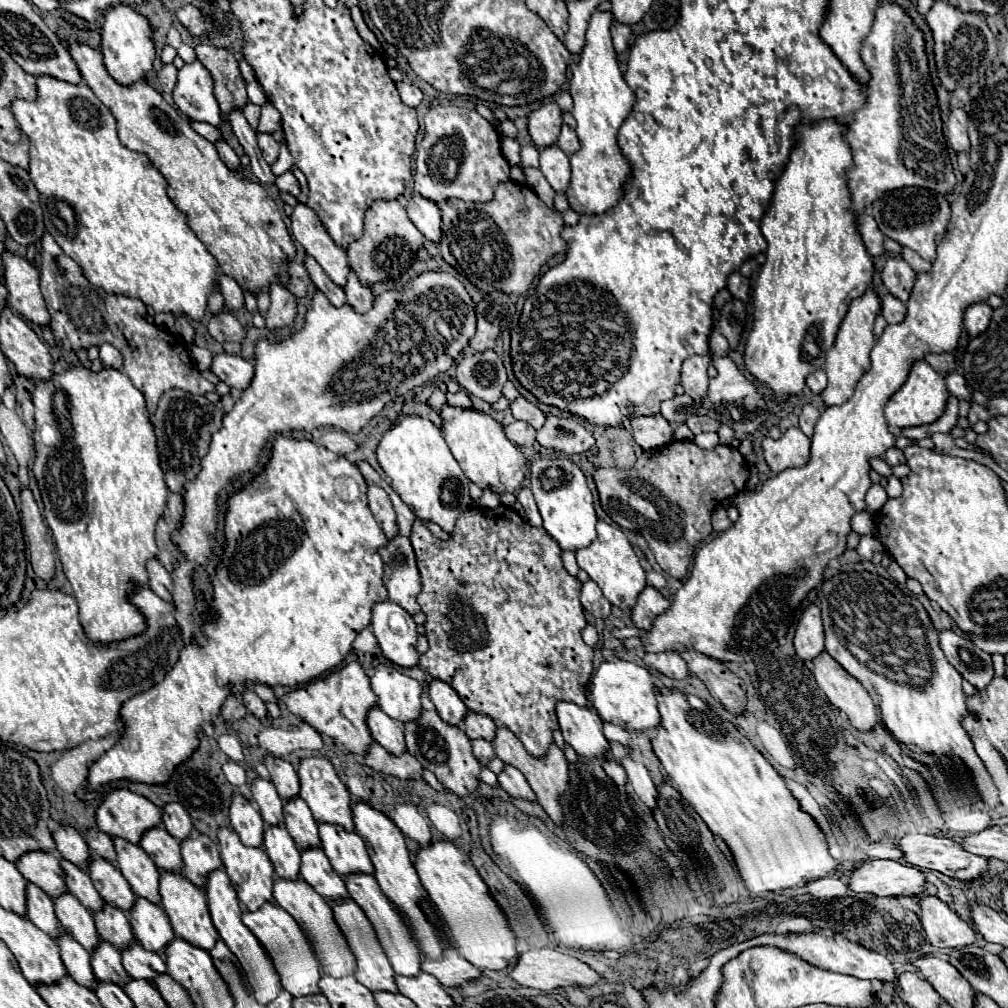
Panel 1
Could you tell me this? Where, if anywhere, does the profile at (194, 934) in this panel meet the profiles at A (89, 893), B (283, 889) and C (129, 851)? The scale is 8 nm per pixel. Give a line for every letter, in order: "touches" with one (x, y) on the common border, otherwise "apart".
A: apart
B: apart
C: touches (158, 887)

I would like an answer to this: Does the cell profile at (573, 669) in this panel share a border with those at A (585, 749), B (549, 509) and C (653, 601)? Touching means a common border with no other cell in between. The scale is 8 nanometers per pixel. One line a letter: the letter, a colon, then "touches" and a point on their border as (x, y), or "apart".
A: touches (568, 701)
B: touches (552, 537)
C: apart

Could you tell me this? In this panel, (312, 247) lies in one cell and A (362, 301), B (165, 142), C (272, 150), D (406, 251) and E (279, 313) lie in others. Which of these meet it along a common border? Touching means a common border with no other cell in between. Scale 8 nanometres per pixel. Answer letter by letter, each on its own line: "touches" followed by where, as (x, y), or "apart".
A: touches (346, 278)
B: touches (289, 231)
C: apart
D: touches (347, 259)
E: apart

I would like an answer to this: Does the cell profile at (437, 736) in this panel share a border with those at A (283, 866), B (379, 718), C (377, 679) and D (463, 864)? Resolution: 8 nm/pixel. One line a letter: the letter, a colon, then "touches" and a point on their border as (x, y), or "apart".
A: apart
B: touches (403, 737)
C: touches (414, 719)
D: apart

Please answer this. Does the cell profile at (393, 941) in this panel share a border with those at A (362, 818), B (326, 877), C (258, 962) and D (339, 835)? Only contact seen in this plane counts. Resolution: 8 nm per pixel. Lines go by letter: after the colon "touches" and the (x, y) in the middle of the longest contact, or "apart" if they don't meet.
A: touches (400, 913)
B: touches (345, 886)
C: apart
D: touches (358, 871)

